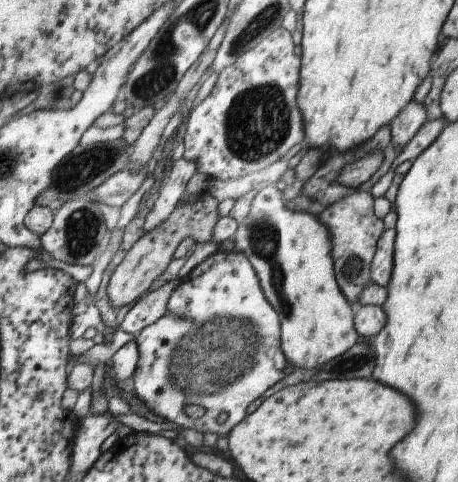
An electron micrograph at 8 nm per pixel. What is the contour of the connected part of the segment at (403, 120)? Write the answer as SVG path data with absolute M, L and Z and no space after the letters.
M411 100L400 114L397 114L390 123L391 136L393 136L393 144L397 148L404 146L419 132L419 128L425 124L427 120L427 110L423 106L423 102Z

